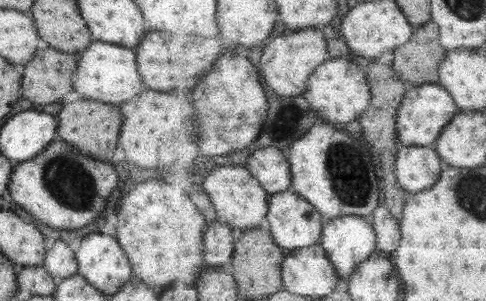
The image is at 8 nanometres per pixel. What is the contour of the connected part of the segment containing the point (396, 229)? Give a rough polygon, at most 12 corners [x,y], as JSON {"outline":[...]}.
{"outline":[[386,206],[371,215],[377,231],[377,249],[396,251],[402,225]]}

